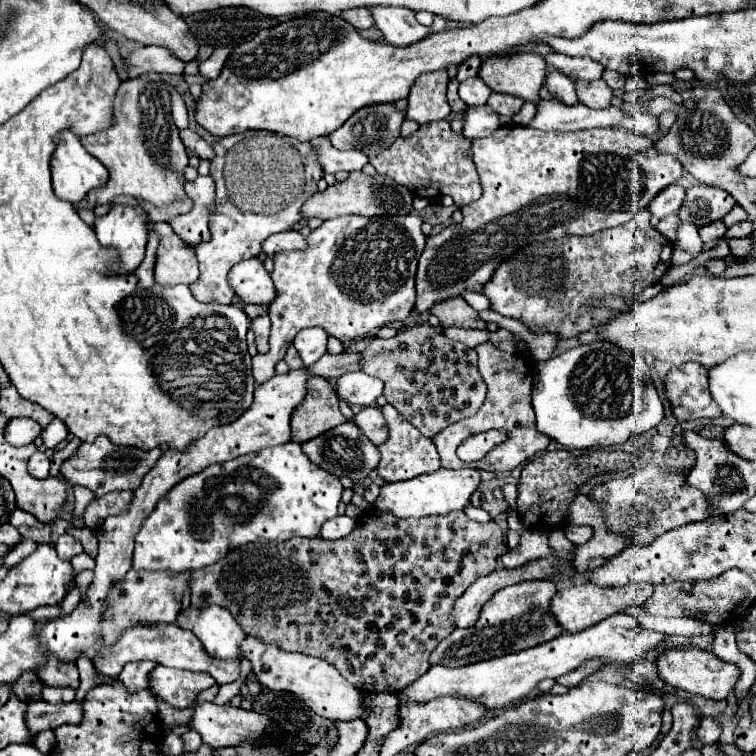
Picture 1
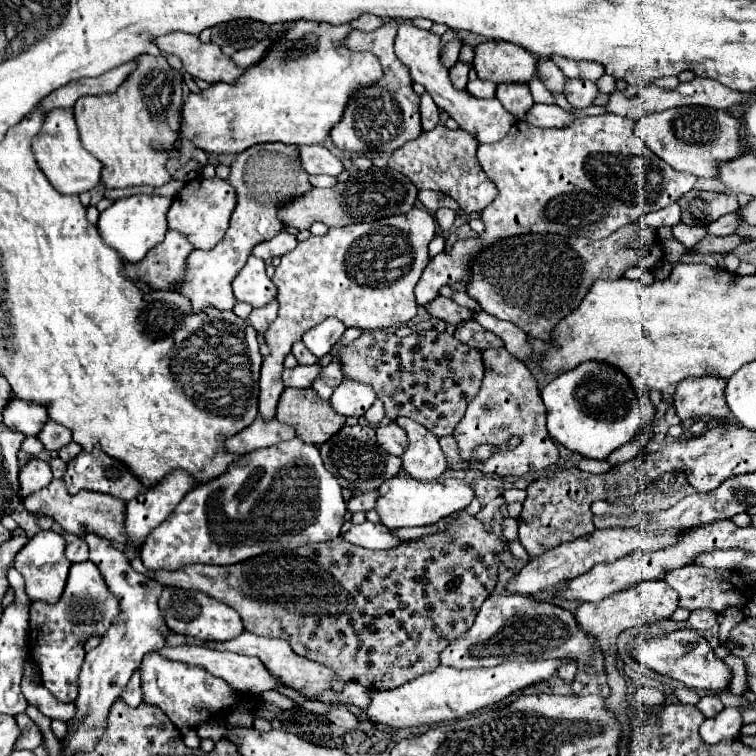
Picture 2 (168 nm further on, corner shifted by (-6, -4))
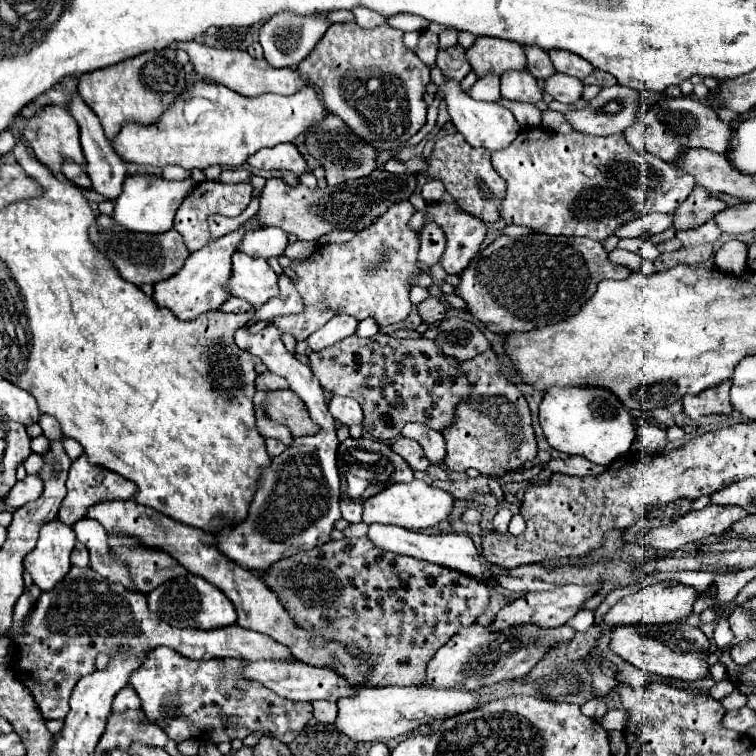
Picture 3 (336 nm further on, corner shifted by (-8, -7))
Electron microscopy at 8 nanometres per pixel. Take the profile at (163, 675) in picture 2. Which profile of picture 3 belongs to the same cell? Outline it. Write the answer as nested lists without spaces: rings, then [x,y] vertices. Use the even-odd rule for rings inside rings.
[[[156,647],[152,649],[152,655],[144,659],[140,665],[140,671],[132,675],[130,687],[138,693],[142,701],[144,719],[150,723],[156,723],[166,731],[166,735],[180,743],[184,739],[200,739],[200,741],[212,741],[214,745],[222,741],[234,741],[234,739],[246,739],[252,733],[270,733],[282,743],[292,743],[308,725],[312,719],[312,705],[310,703],[298,703],[288,701],[274,691],[268,691],[262,683],[256,683],[252,679],[244,679],[240,675],[240,659],[210,659],[210,661],[192,661],[184,659],[180,653],[168,649],[168,647]]]

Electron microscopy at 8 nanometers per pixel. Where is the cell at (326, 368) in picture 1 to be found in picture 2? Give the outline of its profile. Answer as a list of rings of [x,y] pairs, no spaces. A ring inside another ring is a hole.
[[[314,364],[314,366],[296,366],[294,370],[284,370],[282,380],[286,386],[292,388],[310,388],[312,382],[320,376],[322,366]]]

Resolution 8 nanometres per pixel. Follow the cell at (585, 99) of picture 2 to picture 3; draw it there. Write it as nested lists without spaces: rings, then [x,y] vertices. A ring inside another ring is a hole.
[[[554,73],[544,81],[544,89],[560,103],[576,103],[582,95],[584,85],[580,79],[572,79],[564,73]]]

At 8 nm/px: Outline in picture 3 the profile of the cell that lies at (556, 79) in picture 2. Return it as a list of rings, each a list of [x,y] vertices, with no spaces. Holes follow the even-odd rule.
[[[524,47],[526,51],[526,69],[536,77],[536,79],[546,79],[548,75],[554,73],[554,67],[552,67],[552,61],[548,57],[548,53],[540,47]]]

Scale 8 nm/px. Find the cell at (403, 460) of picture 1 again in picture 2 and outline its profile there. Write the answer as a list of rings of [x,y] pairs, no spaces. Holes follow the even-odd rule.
[[[400,416],[396,424],[408,434],[408,446],[400,456],[402,470],[414,480],[438,480],[448,470],[438,438],[412,418]]]

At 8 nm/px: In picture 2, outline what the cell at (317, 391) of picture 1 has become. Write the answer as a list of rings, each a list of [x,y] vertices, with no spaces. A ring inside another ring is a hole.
[[[286,388],[280,396],[276,416],[290,424],[300,440],[316,446],[346,424],[346,418],[334,412],[330,400],[322,400],[314,388]]]

